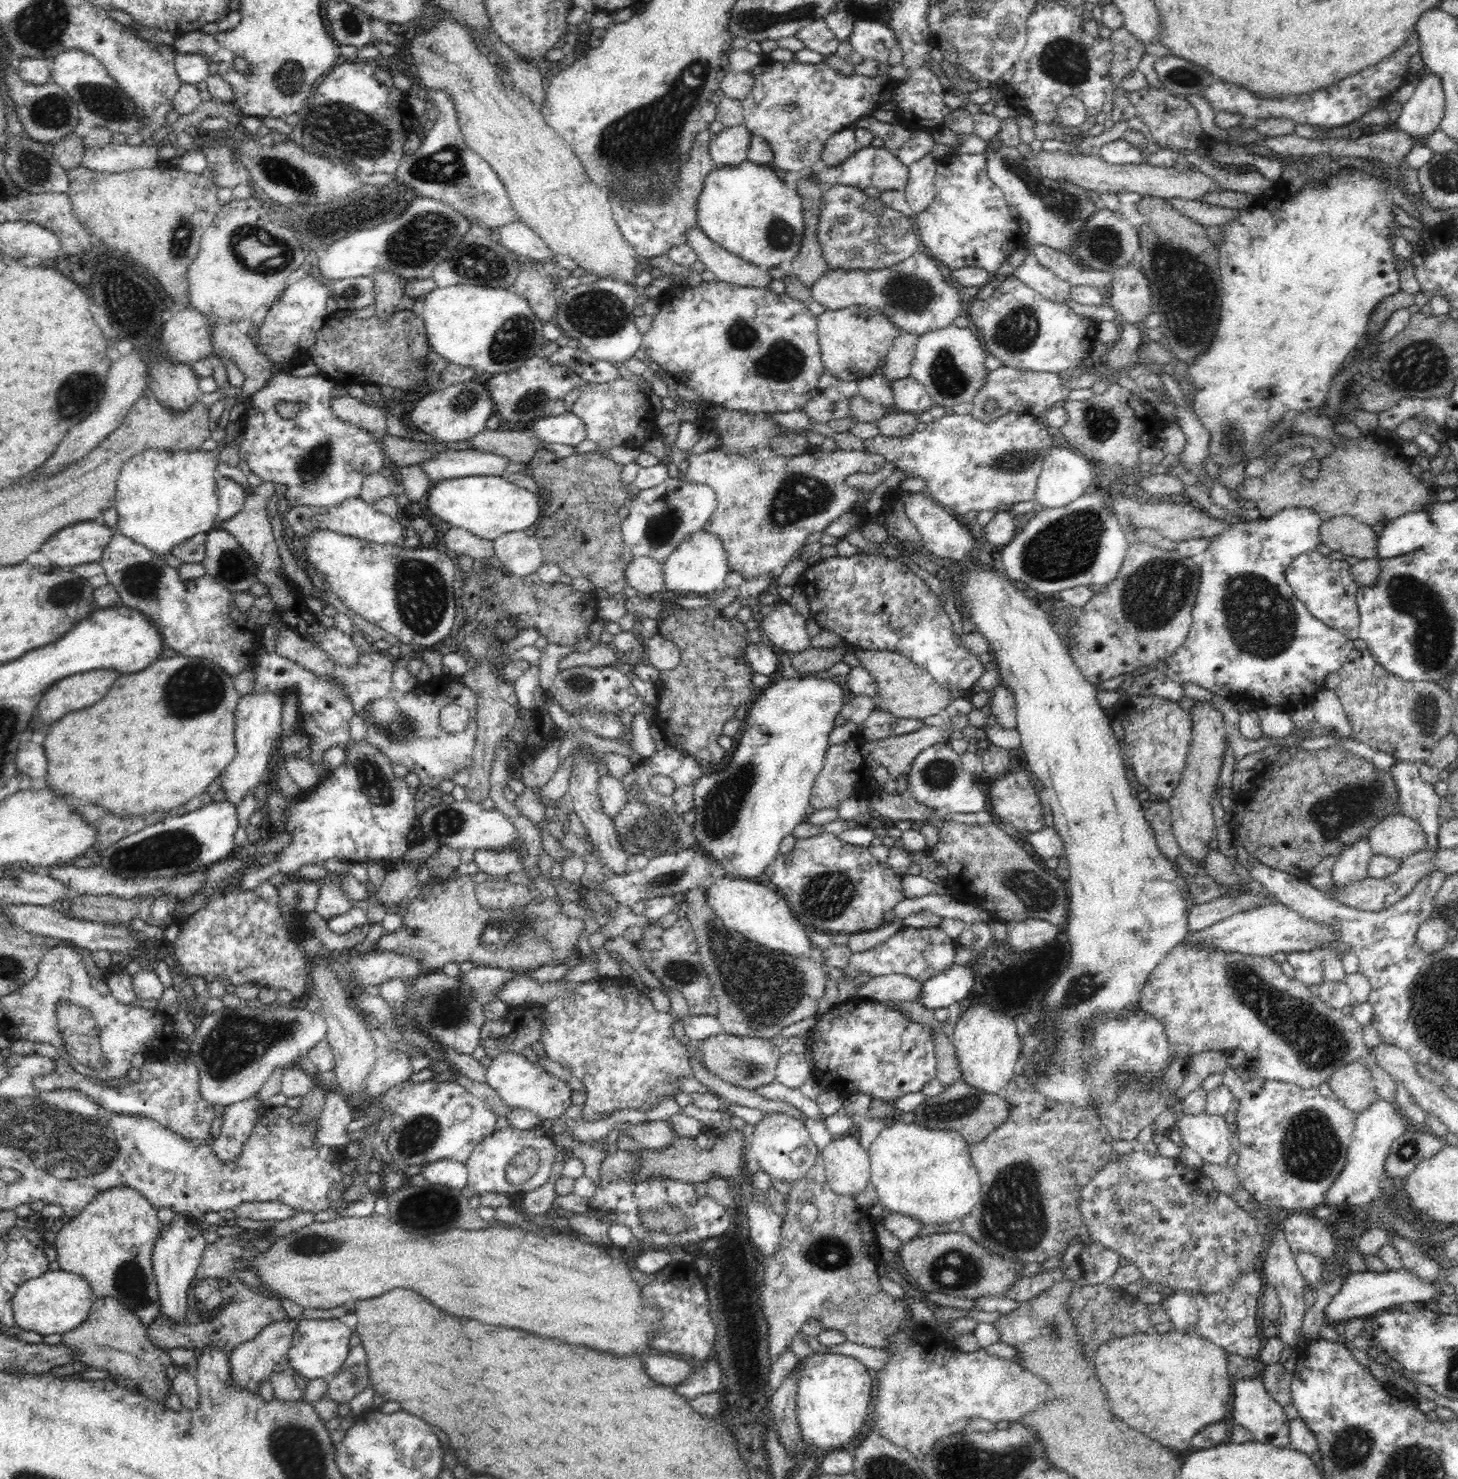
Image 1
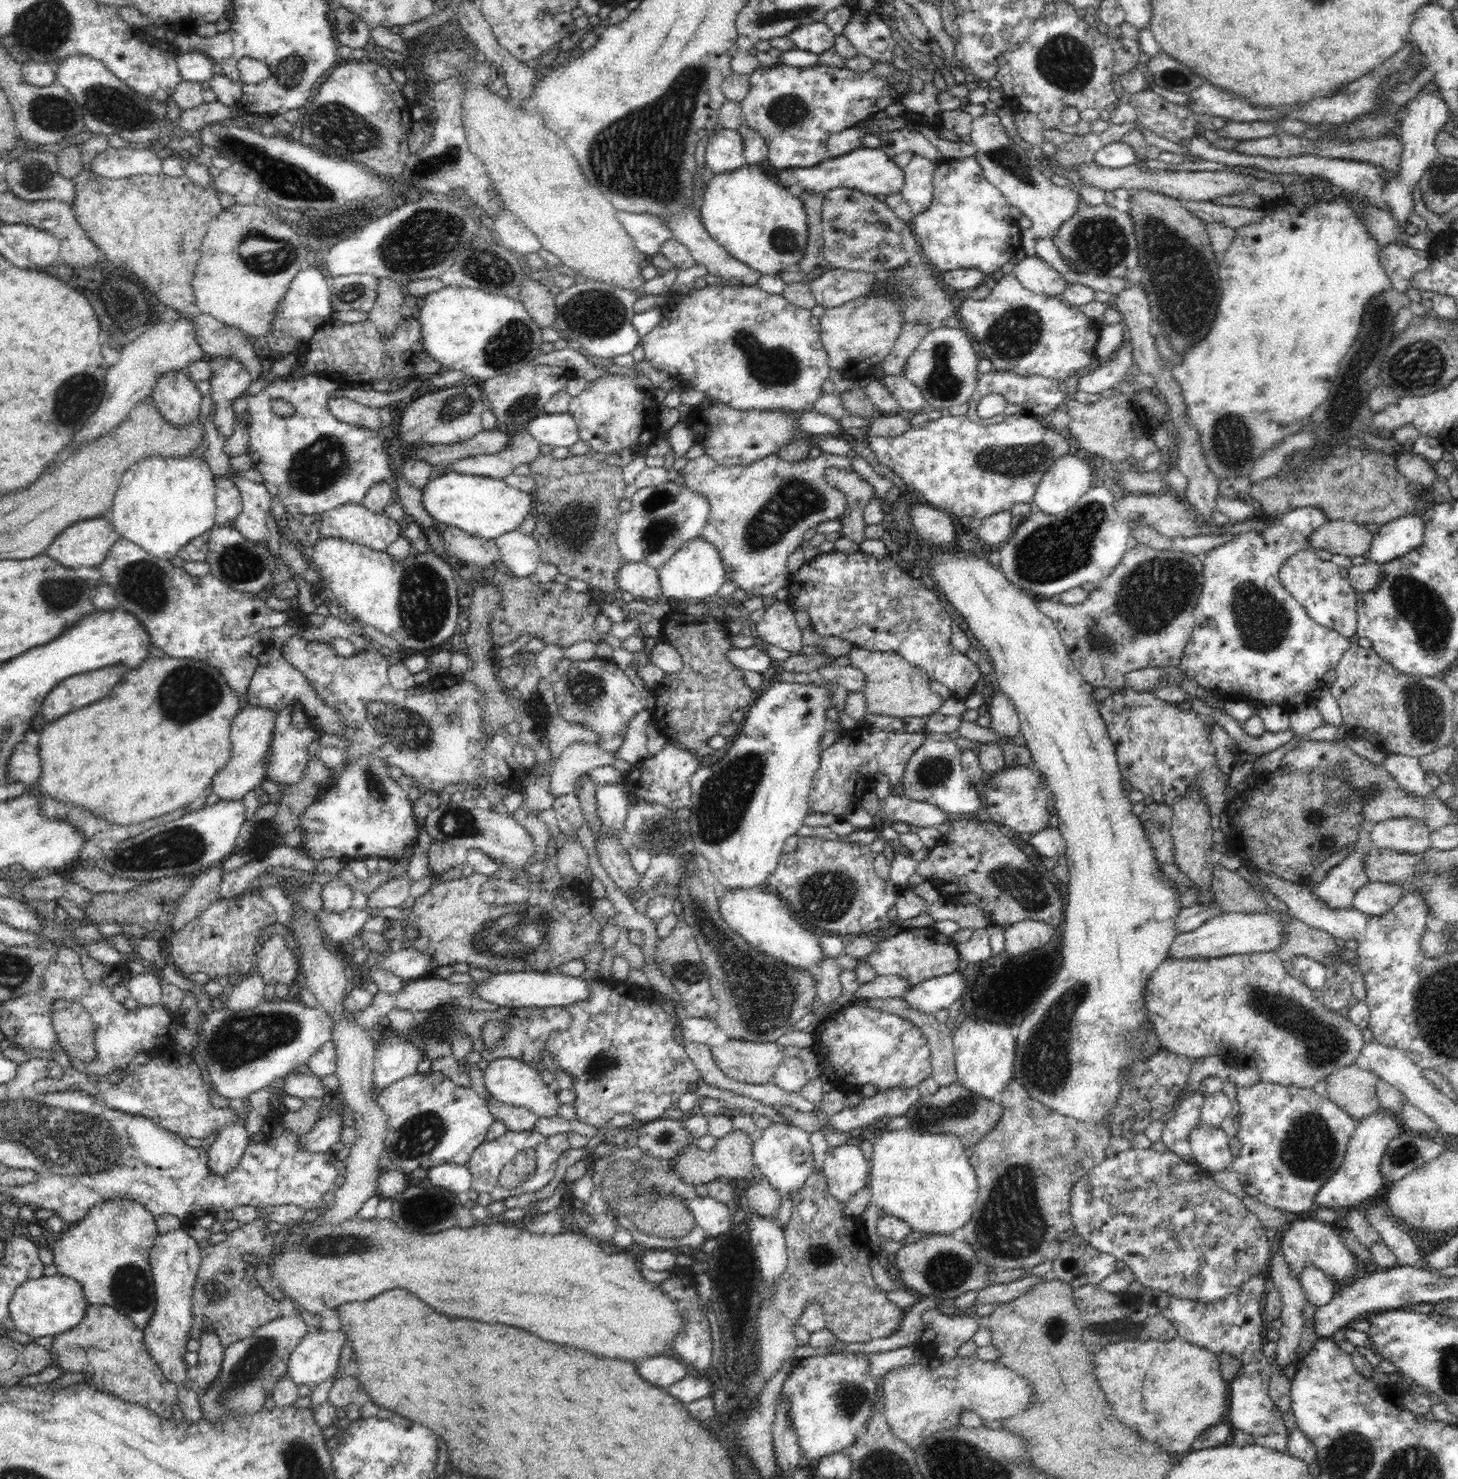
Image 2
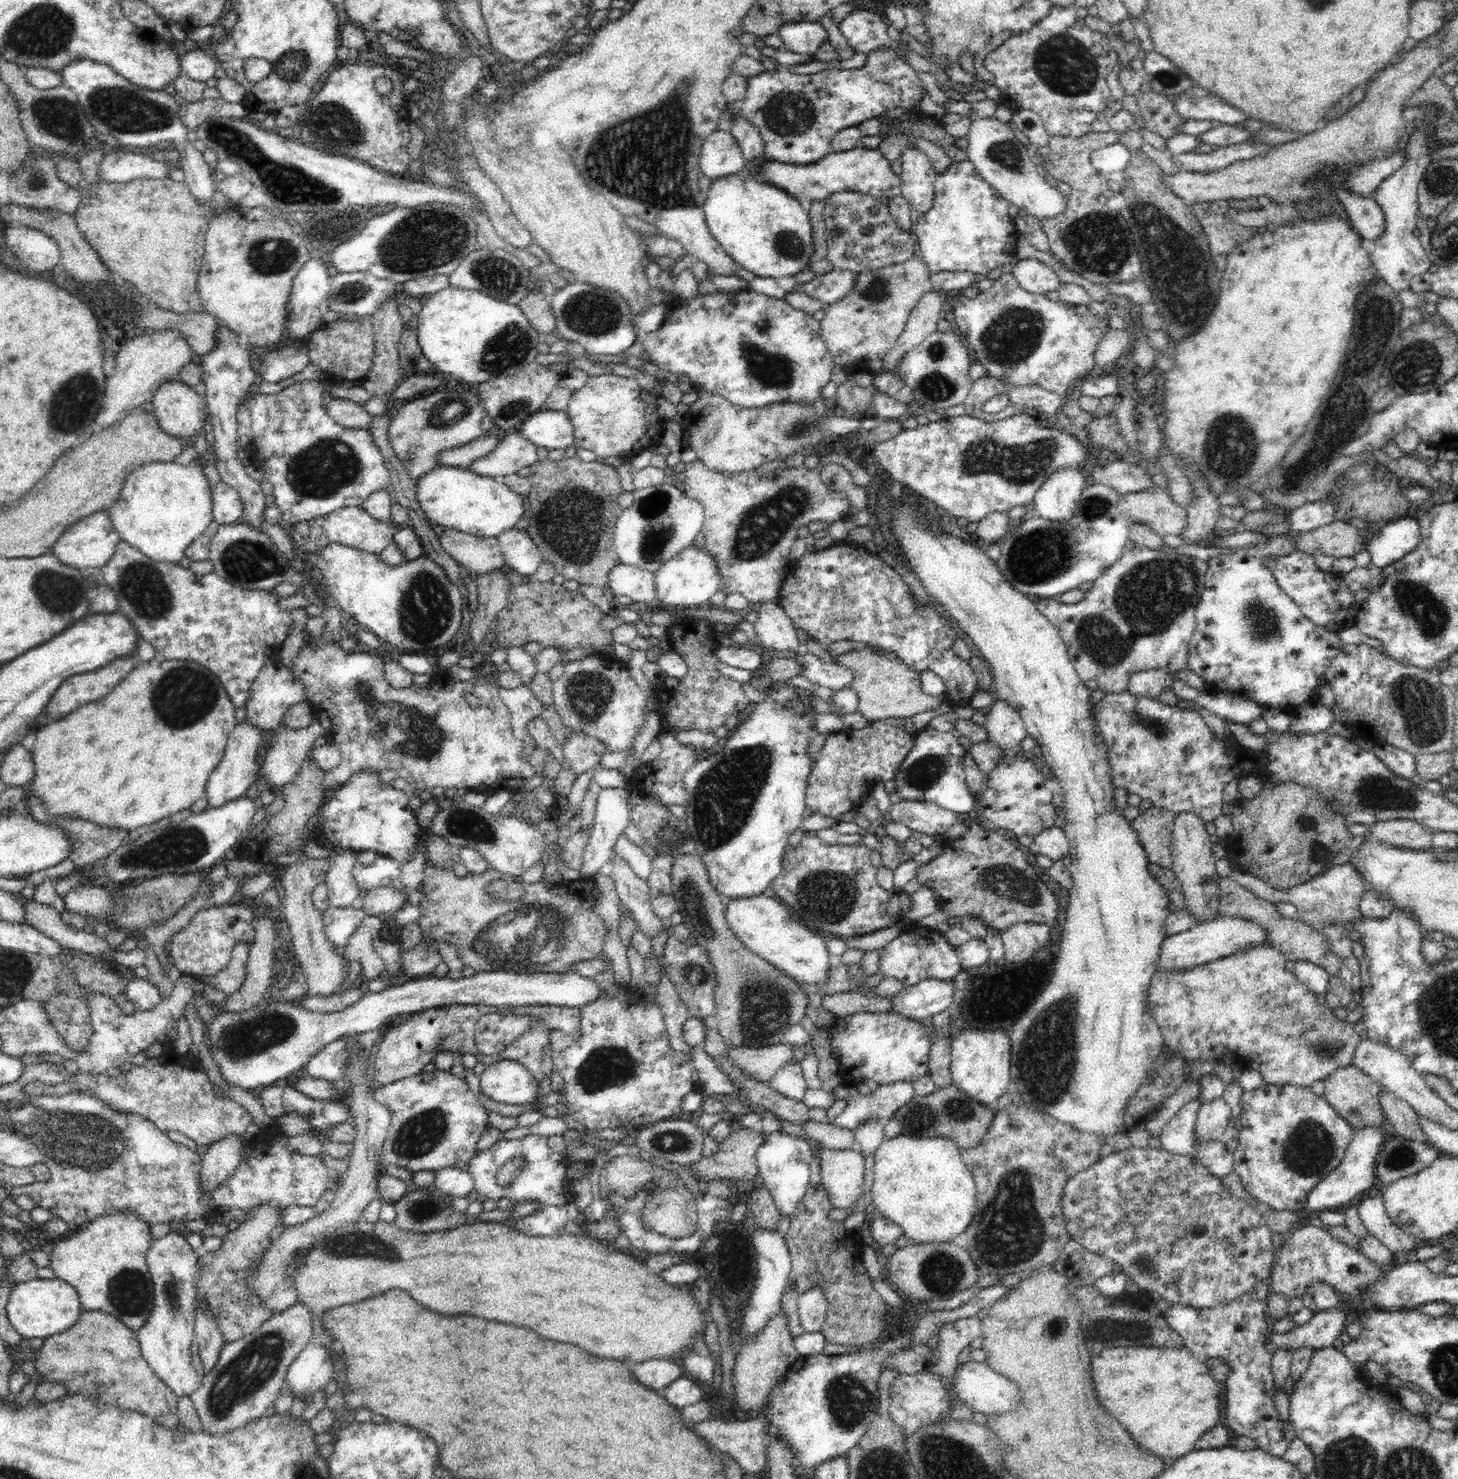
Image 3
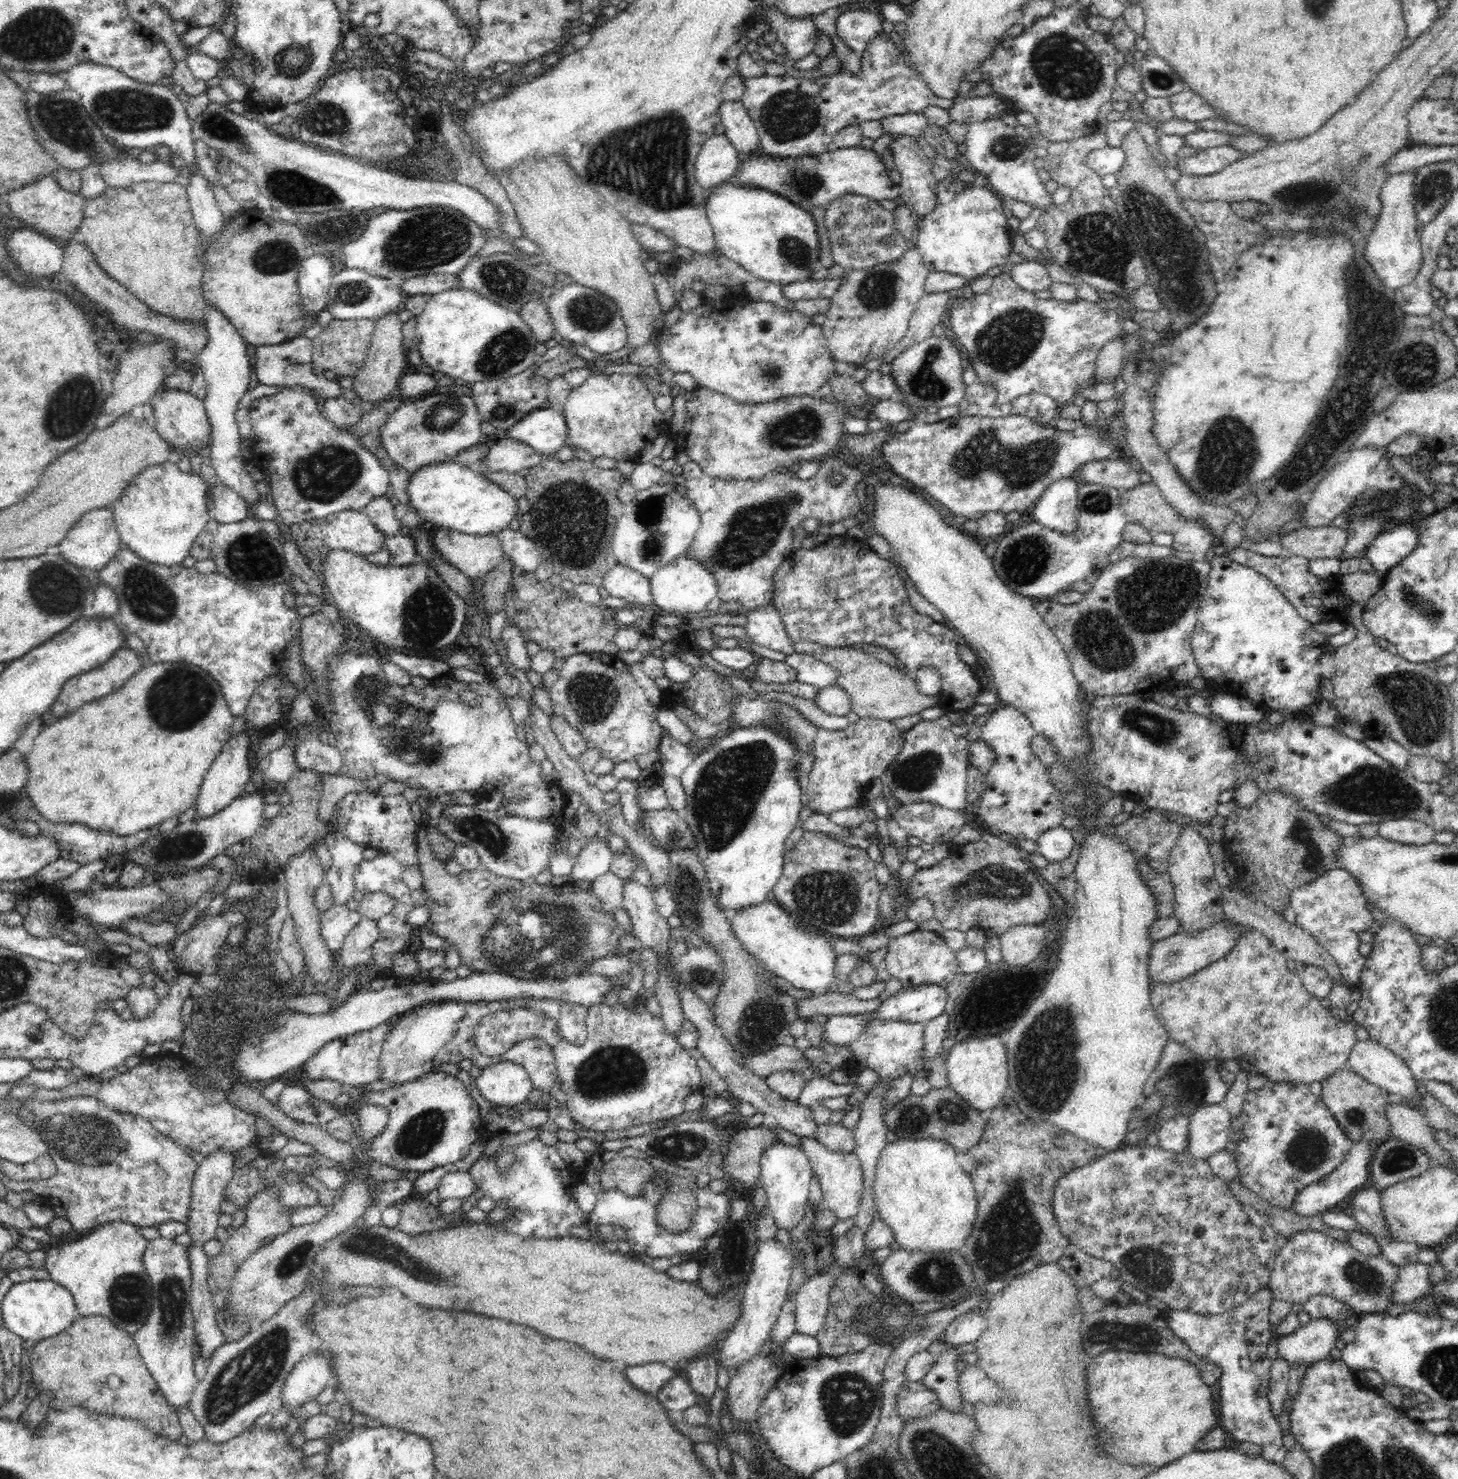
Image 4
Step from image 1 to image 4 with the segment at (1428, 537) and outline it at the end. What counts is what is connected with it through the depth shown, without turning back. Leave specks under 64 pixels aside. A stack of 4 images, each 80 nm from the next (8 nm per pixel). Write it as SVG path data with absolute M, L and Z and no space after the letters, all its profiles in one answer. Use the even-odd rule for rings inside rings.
M1402 522L1380 532L1364 555L1372 563L1373 570L1385 576L1413 552L1418 541L1416 527L1410 522Z

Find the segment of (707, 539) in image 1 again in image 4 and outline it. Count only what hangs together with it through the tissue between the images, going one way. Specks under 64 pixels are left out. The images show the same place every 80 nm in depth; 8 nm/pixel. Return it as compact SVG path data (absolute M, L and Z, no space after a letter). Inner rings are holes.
M687 552L682 555L676 562L661 567L651 576L653 603L668 614L682 614L684 617L703 615L707 613L706 606L717 597L716 579L700 561L688 557Z

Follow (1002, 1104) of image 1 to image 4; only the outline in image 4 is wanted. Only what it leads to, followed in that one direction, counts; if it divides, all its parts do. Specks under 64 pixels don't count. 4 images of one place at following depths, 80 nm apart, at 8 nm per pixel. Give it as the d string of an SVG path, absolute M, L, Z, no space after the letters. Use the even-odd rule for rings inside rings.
M950 1088L930 1089L925 1095L908 1095L894 1106L891 1106L884 1114L883 1121L888 1130L896 1134L898 1140L932 1139L947 1142L953 1146L958 1155L968 1152L977 1142L980 1142L987 1120L980 1115L980 1110L972 1108L962 1097Z

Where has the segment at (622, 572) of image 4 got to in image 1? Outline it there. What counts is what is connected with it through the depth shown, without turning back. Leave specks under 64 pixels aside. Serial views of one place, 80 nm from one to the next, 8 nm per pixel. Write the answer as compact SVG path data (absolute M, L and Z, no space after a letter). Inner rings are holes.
M639 557L633 559L626 568L625 579L629 586L638 590L640 596L649 597L665 588L663 572L663 564L652 558Z

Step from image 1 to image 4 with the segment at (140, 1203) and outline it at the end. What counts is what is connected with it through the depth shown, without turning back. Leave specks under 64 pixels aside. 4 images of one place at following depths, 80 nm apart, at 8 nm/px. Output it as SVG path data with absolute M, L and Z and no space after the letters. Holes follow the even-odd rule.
M114 1220L112 1222L106 1222L106 1224L94 1226L94 1228L90 1229L88 1232L81 1232L77 1238L54 1244L54 1246L46 1253L46 1264L44 1264L44 1267L42 1268L48 1271L50 1280L56 1282L56 1285L60 1285L64 1287L64 1289L68 1290L68 1292L72 1293L74 1303L76 1303L76 1309L78 1310L78 1317L100 1316L108 1318L108 1321L112 1321L112 1323L114 1323L118 1328L130 1333L130 1336L133 1336L133 1334L144 1323L146 1323L149 1313L151 1312L153 1301L151 1294L151 1282L149 1281L148 1272L143 1264L143 1255L146 1250L146 1246L148 1246L149 1240L144 1238L144 1236L142 1236L142 1234L138 1231L139 1227L140 1226L132 1224L131 1222L122 1222L121 1220Z

